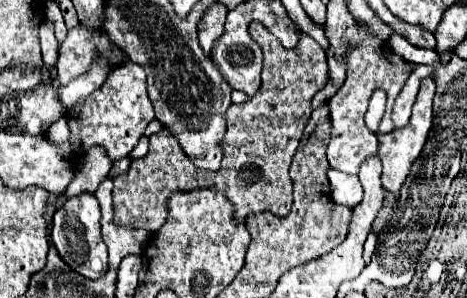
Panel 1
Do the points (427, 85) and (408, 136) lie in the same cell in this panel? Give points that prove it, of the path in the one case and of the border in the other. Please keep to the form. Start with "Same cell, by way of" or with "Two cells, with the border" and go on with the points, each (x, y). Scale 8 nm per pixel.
Same cell, by way of (416, 137)

